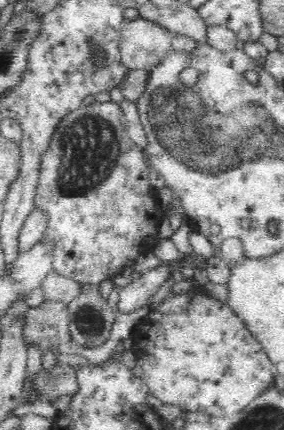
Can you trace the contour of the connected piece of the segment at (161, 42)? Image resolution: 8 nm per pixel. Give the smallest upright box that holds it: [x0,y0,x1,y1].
[119,19,174,70]

